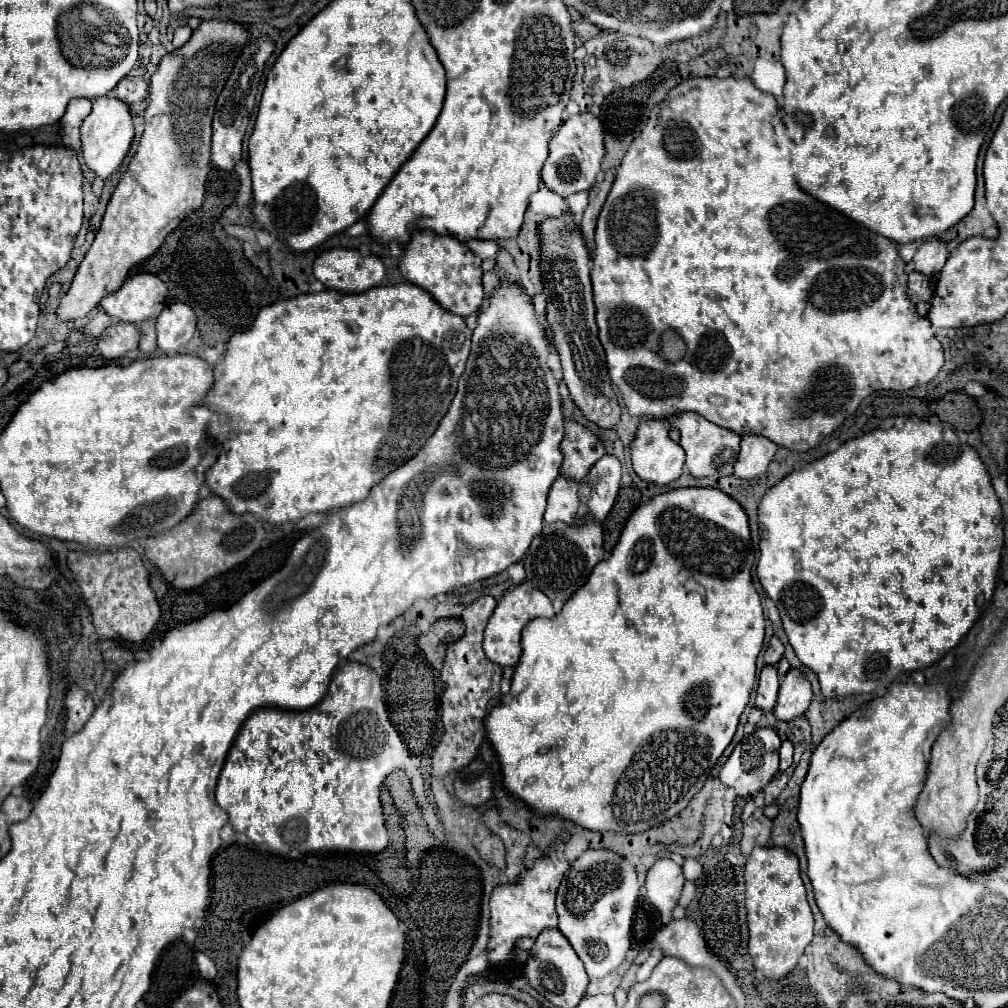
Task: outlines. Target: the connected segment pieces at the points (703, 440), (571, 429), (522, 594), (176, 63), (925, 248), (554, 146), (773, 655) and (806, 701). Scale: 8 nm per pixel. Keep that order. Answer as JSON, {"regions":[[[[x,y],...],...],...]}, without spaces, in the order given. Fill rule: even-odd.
{"regions":[[[[683,412],[679,416],[673,416],[669,422],[681,434],[679,444],[685,450],[685,456],[687,456],[685,464],[693,476],[699,476],[699,478],[701,476],[717,476],[719,478],[719,476],[733,474],[733,464],[739,456],[739,442],[741,442],[739,434],[719,428],[717,424],[701,418],[699,414],[693,414],[693,412]]],[[[565,420],[565,438],[561,444],[563,450],[563,466],[561,466],[561,476],[581,480],[581,476],[587,474],[587,470],[605,456],[603,442],[591,434],[585,426]],[[575,430],[577,430],[577,440],[575,440]]],[[[519,584],[509,588],[501,602],[497,604],[493,616],[489,618],[489,624],[485,628],[485,640],[483,640],[483,650],[487,654],[489,660],[493,660],[499,666],[517,666],[519,658],[521,658],[521,630],[525,628],[527,622],[531,622],[533,618],[553,618],[555,610],[551,600],[541,594],[539,590],[535,590],[529,584]]],[[[205,20],[199,24],[199,28],[193,32],[193,36],[189,38],[185,46],[169,52],[161,60],[157,72],[151,78],[143,138],[139,142],[135,156],[131,158],[131,164],[121,174],[121,180],[107,204],[101,228],[91,248],[87,250],[83,262],[79,264],[79,270],[73,278],[69,292],[59,302],[59,308],[57,308],[59,320],[69,322],[69,320],[85,318],[93,308],[99,306],[99,302],[105,296],[115,294],[123,286],[133,266],[137,266],[139,262],[143,262],[145,258],[157,252],[157,248],[163,244],[167,234],[173,232],[187,214],[201,208],[203,196],[205,196],[205,180],[209,174],[211,118],[215,114],[215,102],[235,66],[235,60],[239,58],[247,42],[249,42],[249,34],[245,26],[235,24],[235,22]],[[187,136],[197,136],[197,140],[191,146],[187,146]]],[[[929,238],[913,256],[913,266],[915,270],[921,270],[923,274],[931,276],[945,266],[947,256],[949,256],[947,242],[943,242],[941,238]]],[[[589,112],[569,116],[561,124],[559,132],[549,140],[549,158],[547,158],[547,164],[543,166],[541,180],[549,190],[553,190],[555,194],[559,194],[563,198],[567,198],[569,194],[581,192],[581,190],[589,190],[593,186],[597,174],[601,172],[601,160],[605,154],[603,126],[593,116],[593,128],[591,128],[591,116],[593,114],[589,114]]],[[[773,636],[773,638],[771,638],[771,642],[769,642],[769,648],[767,648],[767,650],[765,650],[765,654],[763,654],[765,664],[777,666],[777,664],[779,664],[779,660],[781,660],[781,656],[783,656],[783,652],[785,652],[785,648],[783,648],[781,640],[779,640],[777,636]]],[[[791,668],[781,680],[779,700],[773,714],[779,720],[793,720],[797,716],[803,716],[809,704],[811,704],[811,684],[803,672]]]]}

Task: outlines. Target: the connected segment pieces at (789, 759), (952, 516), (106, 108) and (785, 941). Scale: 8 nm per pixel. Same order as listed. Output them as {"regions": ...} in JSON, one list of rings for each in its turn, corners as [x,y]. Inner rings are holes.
{"regions":[[[[783,740],[781,750],[779,750],[779,756],[781,756],[781,766],[779,766],[779,770],[785,772],[785,770],[793,764],[793,744],[791,744],[789,740]]],[[[907,418],[905,420],[905,426],[903,428],[877,428],[873,432],[867,432],[859,438],[851,438],[847,440],[839,450],[819,458],[819,460],[813,460],[809,464],[805,464],[801,468],[801,472],[793,472],[791,476],[785,476],[781,482],[777,482],[773,488],[769,488],[769,492],[763,496],[761,504],[759,504],[759,528],[761,528],[761,558],[759,558],[759,564],[757,564],[757,576],[759,576],[759,582],[763,586],[763,590],[769,594],[769,598],[775,602],[775,606],[779,608],[779,614],[781,614],[781,620],[783,620],[783,628],[787,632],[787,638],[789,638],[789,644],[793,646],[797,658],[801,660],[803,666],[811,668],[817,678],[819,678],[819,684],[821,684],[821,692],[825,694],[825,698],[833,698],[833,696],[851,696],[851,694],[879,694],[883,690],[887,690],[895,680],[899,680],[903,674],[909,674],[909,672],[915,672],[915,670],[923,670],[931,664],[935,664],[937,660],[941,660],[949,650],[953,650],[961,640],[963,636],[973,628],[973,624],[979,620],[979,616],[983,614],[985,606],[989,604],[993,596],[993,590],[995,590],[995,582],[997,582],[997,570],[999,570],[1001,560],[1001,550],[1003,550],[1003,512],[1001,512],[1001,504],[999,504],[999,498],[995,496],[995,490],[991,486],[991,476],[985,468],[985,464],[981,462],[979,454],[975,448],[963,444],[957,434],[953,432],[953,428],[945,422],[927,422],[927,420],[913,420],[913,418]]],[[[103,96],[103,98],[95,98],[93,100],[93,110],[91,114],[85,118],[83,126],[81,126],[81,140],[83,140],[83,156],[85,156],[85,164],[103,180],[107,180],[113,172],[117,172],[117,168],[121,166],[123,158],[129,152],[129,146],[133,142],[135,136],[135,128],[133,128],[133,120],[131,120],[131,112],[129,112],[129,104],[121,102],[115,96]]],[[[757,846],[745,864],[745,908],[749,922],[749,956],[769,980],[785,978],[813,940],[813,914],[799,876],[799,860],[785,848]]]]}

